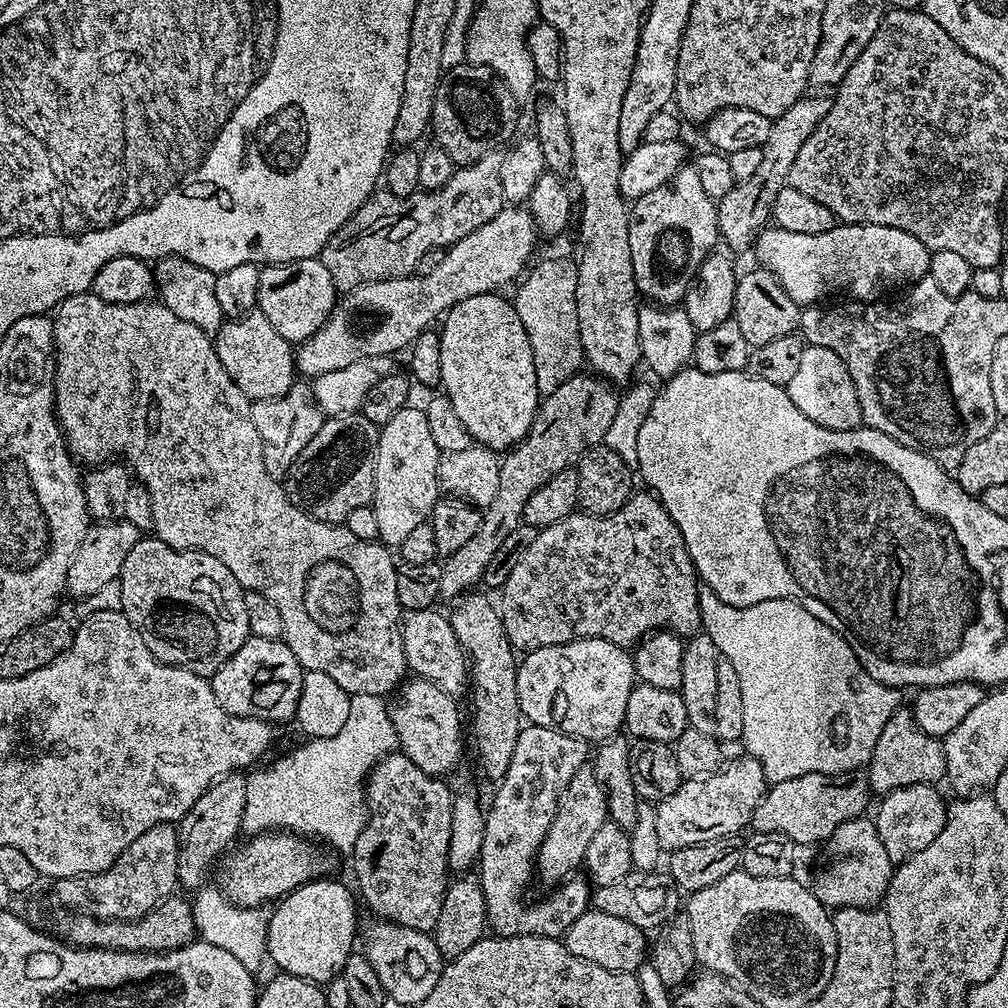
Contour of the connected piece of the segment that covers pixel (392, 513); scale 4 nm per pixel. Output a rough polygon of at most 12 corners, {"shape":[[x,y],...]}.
{"shape":[[423,407],[380,428],[371,502],[379,543],[431,517],[440,447]]}

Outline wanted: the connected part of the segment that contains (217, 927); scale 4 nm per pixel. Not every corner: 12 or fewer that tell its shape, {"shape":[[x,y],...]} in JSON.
{"shape":[[219,887],[191,901],[199,939],[256,970],[267,907],[240,908]]}

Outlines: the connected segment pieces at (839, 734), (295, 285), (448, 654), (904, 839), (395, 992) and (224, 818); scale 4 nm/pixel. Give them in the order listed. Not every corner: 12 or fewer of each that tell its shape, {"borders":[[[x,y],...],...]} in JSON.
{"borders":[[[797,600],[700,626],[769,781],[863,769],[901,689]],[[319,258],[260,268],[258,311],[289,344],[309,340],[338,293]],[[405,611],[408,672],[454,698],[470,661],[447,615]],[[930,784],[881,799],[878,838],[893,865],[942,834],[948,804]],[[377,919],[362,954],[385,993],[418,1006],[446,963],[435,939]],[[229,772],[178,822],[191,890],[242,832],[246,779]]]}

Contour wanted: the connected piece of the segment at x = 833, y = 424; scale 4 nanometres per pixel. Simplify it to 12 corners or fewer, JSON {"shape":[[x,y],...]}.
{"shape":[[805,347],[786,386],[818,426],[861,427],[850,370],[834,350]]}

